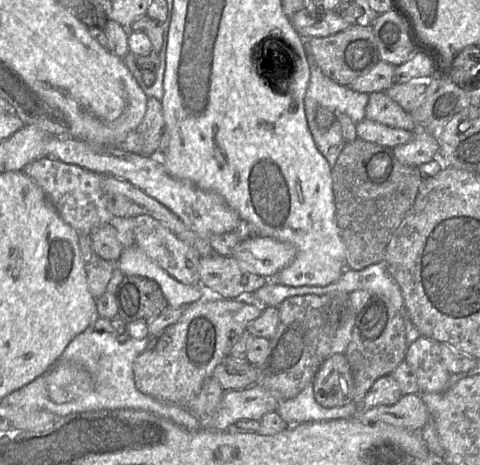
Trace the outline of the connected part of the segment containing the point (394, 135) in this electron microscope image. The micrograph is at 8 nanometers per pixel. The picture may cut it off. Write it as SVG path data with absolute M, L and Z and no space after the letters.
M367 118L356 124L357 137L380 146L394 148L411 140L413 132L390 127Z

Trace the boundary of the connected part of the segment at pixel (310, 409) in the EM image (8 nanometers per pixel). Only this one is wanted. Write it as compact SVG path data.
M311 383L295 397L282 400L276 412L288 426L292 426L304 422L350 418L355 416L357 410L358 405L354 401L342 407L322 407L314 398Z

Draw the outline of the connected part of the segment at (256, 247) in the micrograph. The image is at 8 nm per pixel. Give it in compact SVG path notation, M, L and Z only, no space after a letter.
M258 236L240 241L231 256L246 271L272 279L293 261L296 249L289 243Z

